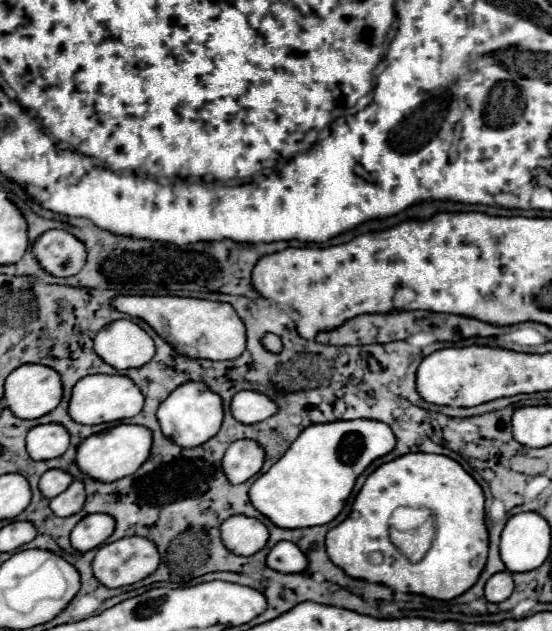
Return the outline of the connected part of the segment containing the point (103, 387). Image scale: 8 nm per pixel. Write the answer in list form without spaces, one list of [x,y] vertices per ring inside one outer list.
[[[93,374],[81,378],[73,392],[71,392],[71,402],[69,402],[69,414],[73,416],[75,422],[79,424],[101,424],[101,422],[117,422],[125,420],[131,416],[137,416],[143,408],[143,394],[137,388],[137,384],[119,374]]]

